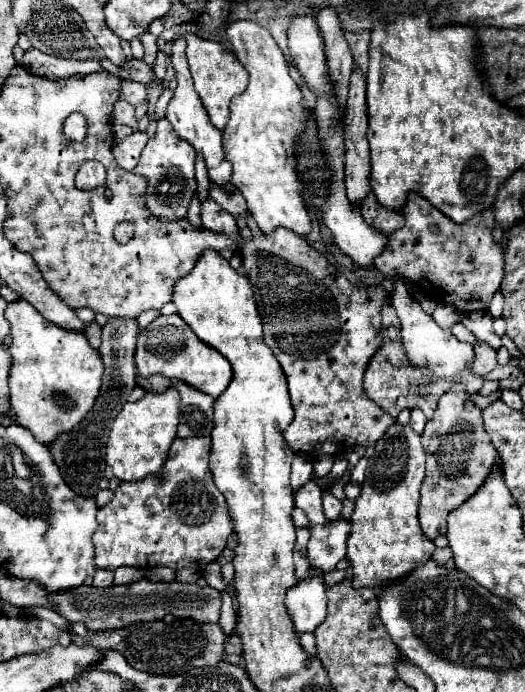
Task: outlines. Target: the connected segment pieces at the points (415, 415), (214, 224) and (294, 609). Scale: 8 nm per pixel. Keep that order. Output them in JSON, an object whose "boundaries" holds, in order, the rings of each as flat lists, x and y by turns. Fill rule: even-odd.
{"boundaries":[[[411,409,411,421,409,421,409,425,413,427,413,431,421,433,423,427,425,427,425,423,427,423,427,417,423,415,423,411,419,411,419,409]],[[207,197,207,199,201,203,201,221,203,221,203,227,209,229,209,231,229,233,229,235,233,235,233,237,239,235,235,217,229,215,227,211,223,211,211,197]],[[321,577,301,579,297,585,287,589,285,607,289,617,293,619,295,631,315,631,319,623,323,623,327,615,327,597]]]}

